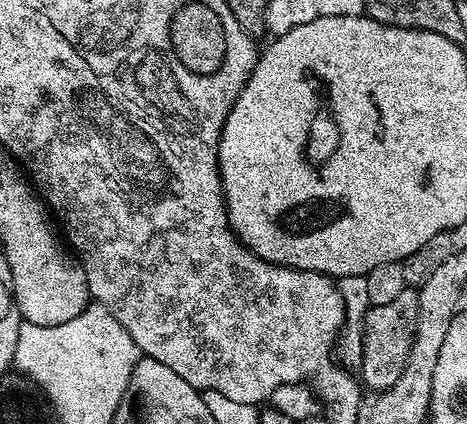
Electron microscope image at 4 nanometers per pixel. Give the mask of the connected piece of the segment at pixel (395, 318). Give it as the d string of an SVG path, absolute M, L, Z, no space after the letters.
M405 294L394 298L394 302L372 306L365 314L364 349L358 365L358 374L365 389L373 388L372 392L376 394L382 392L390 388L402 374L404 364L407 362L408 351L412 346L418 308L418 296Z

